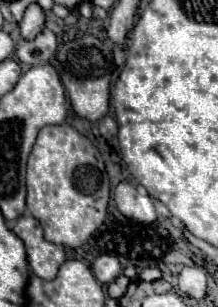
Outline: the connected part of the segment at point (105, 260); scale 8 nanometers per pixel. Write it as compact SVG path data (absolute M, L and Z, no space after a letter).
M104 253L92 263L92 271L100 283L108 285L122 273L122 267L120 267L120 261L112 253Z

